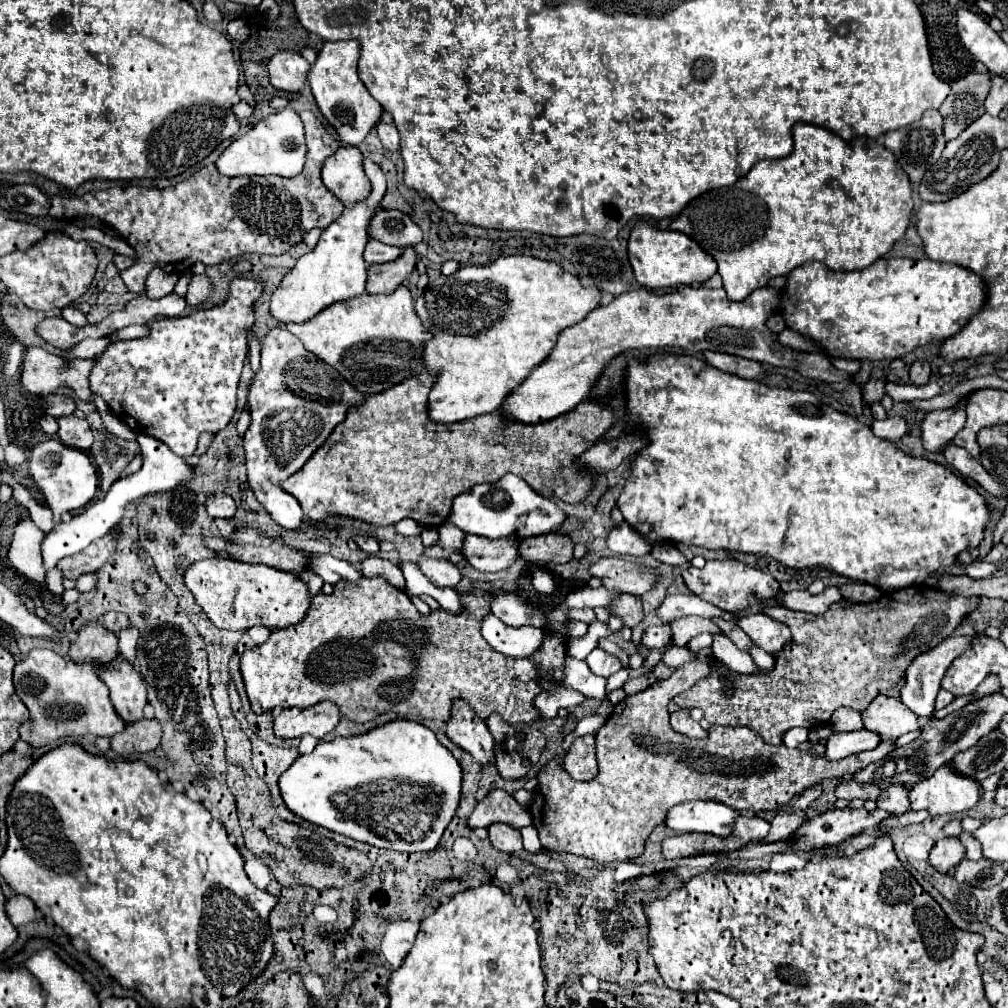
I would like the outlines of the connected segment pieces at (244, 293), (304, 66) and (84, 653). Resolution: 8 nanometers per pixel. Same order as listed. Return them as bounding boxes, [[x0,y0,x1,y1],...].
[[91,279,261,457],[269,51,309,91],[69,621,117,663]]

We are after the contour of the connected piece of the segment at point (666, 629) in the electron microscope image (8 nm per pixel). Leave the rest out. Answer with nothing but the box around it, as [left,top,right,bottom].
[643,625,671,649]

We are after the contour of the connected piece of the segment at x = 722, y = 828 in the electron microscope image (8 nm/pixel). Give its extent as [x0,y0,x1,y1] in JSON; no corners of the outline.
[667,801,747,837]

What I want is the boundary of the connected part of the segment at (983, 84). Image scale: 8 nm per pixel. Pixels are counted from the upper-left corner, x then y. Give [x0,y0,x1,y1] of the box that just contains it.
[941,73,991,143]

